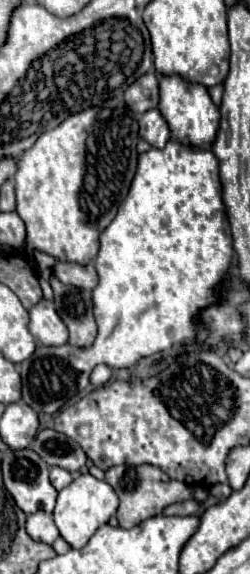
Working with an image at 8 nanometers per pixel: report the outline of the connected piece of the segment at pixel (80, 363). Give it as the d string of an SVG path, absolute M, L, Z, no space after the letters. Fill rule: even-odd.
M171 138L163 150L151 148L139 156L129 194L99 238L101 248L95 258L99 284L93 290L93 310L99 334L89 348L73 348L69 344L37 346L31 360L25 360L23 364L25 372L21 372L25 404L35 412L55 414L75 394L89 386L89 374L97 364L129 368L143 356L159 354L181 340L203 332L201 324L195 322L195 314L215 302L213 290L225 278L233 260L233 238L221 196L223 186L219 178L219 162L211 150L183 146Z

